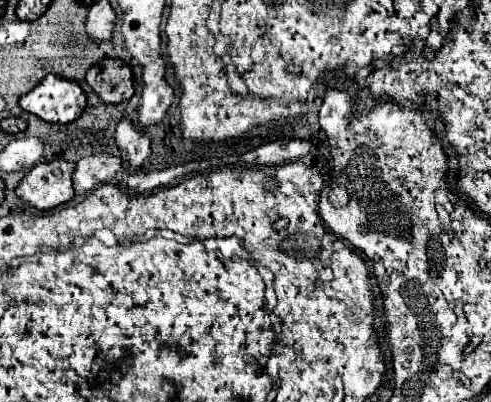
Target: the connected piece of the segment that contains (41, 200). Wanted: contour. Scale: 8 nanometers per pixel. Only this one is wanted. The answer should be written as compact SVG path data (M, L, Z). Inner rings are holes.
M66 160L36 164L16 186L16 196L38 210L50 210L72 200L72 172L74 164Z

